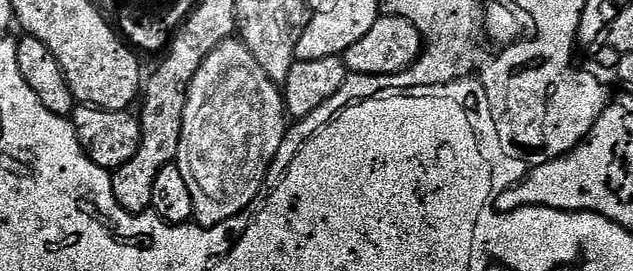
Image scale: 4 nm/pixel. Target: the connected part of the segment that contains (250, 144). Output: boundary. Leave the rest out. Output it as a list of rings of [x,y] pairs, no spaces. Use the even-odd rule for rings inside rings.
[[[228,37],[205,55],[188,88],[174,161],[186,180],[186,188],[190,188],[193,219],[197,225],[205,229],[223,225],[237,214],[237,208],[246,207],[259,196],[264,186],[264,173],[269,173],[272,160],[283,142],[284,118],[286,103],[281,87],[264,74],[239,37]]]

